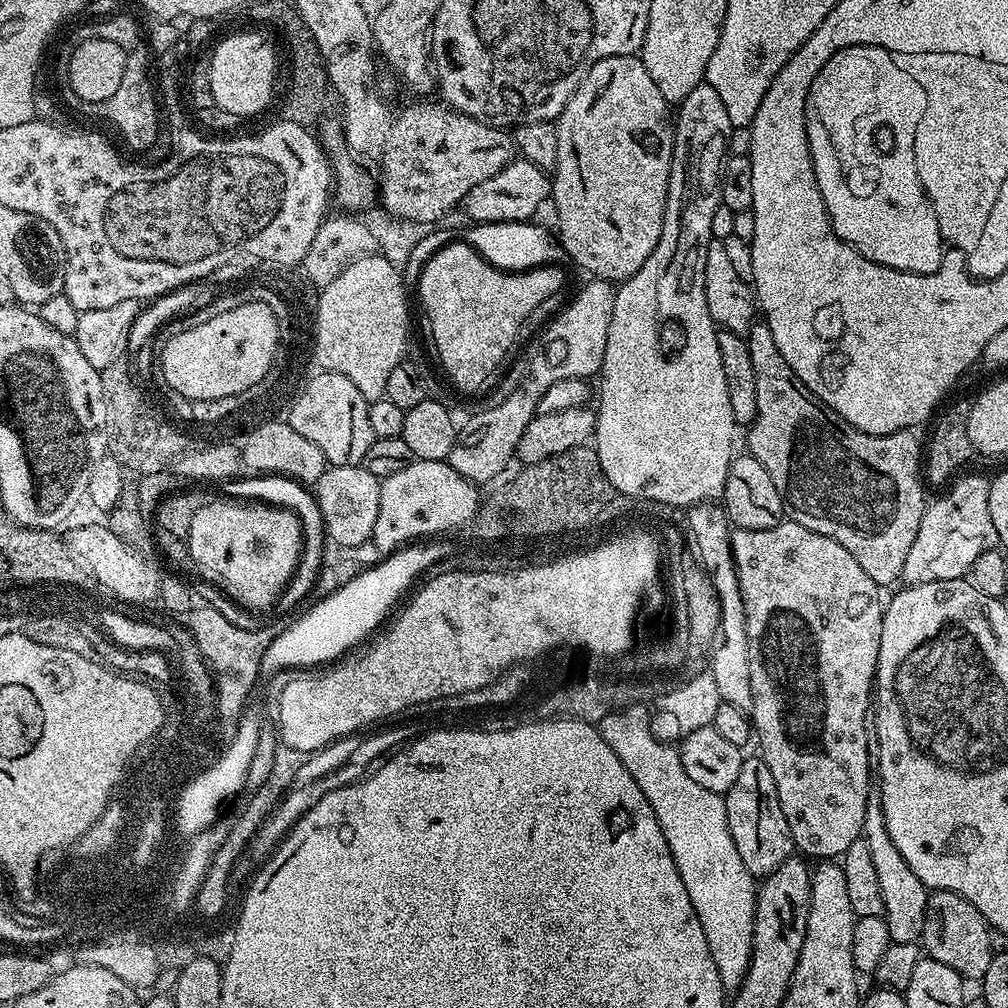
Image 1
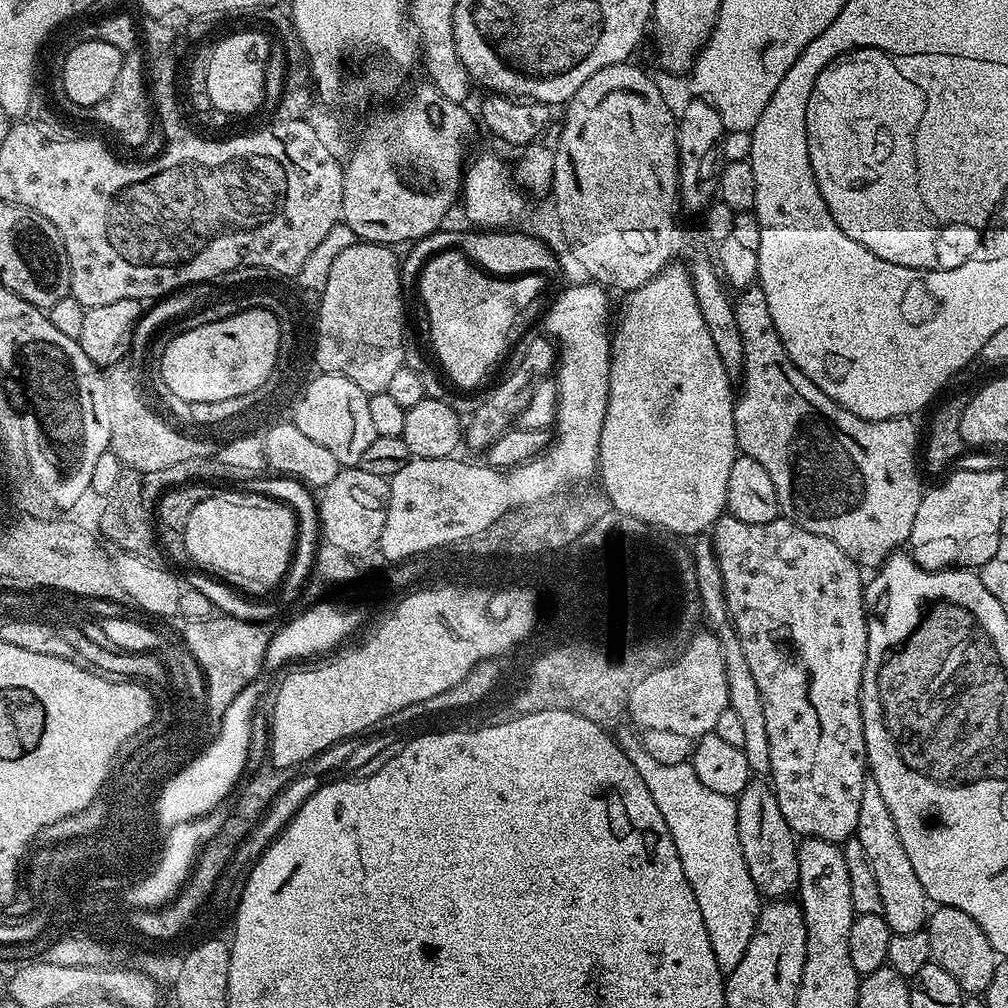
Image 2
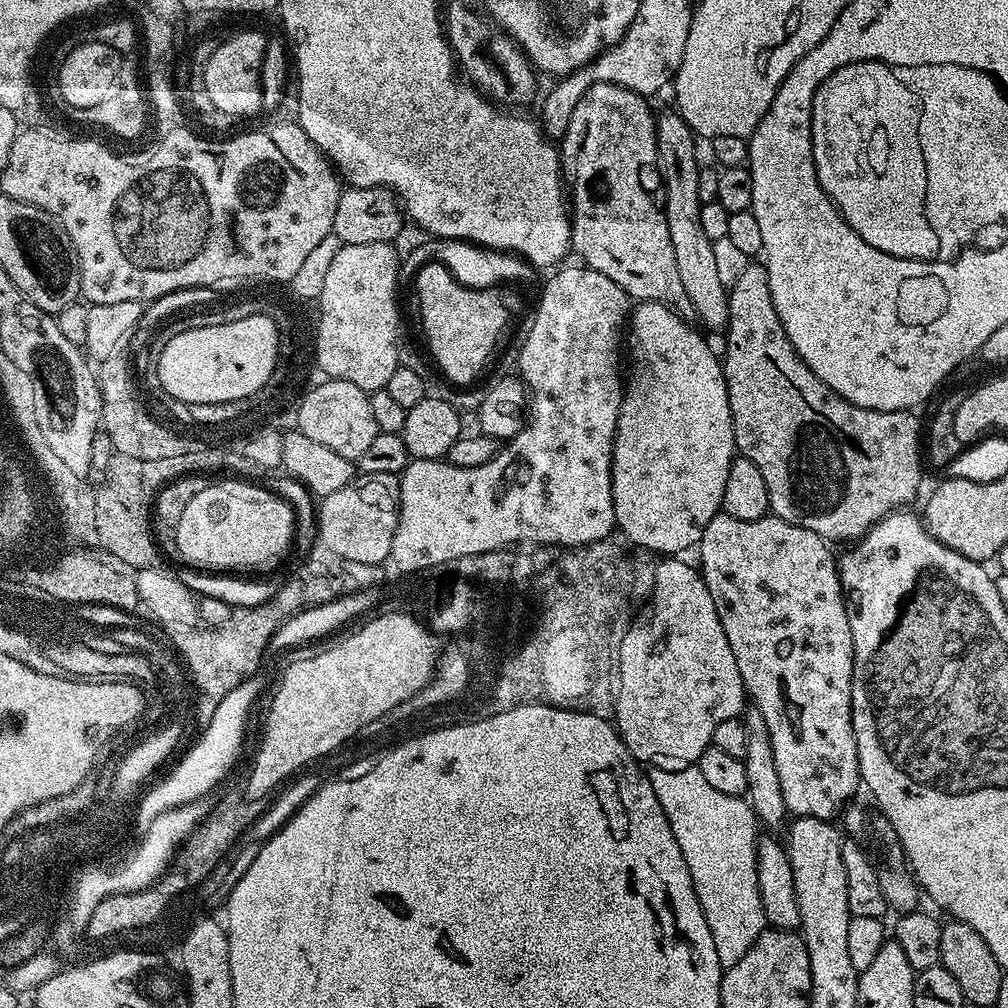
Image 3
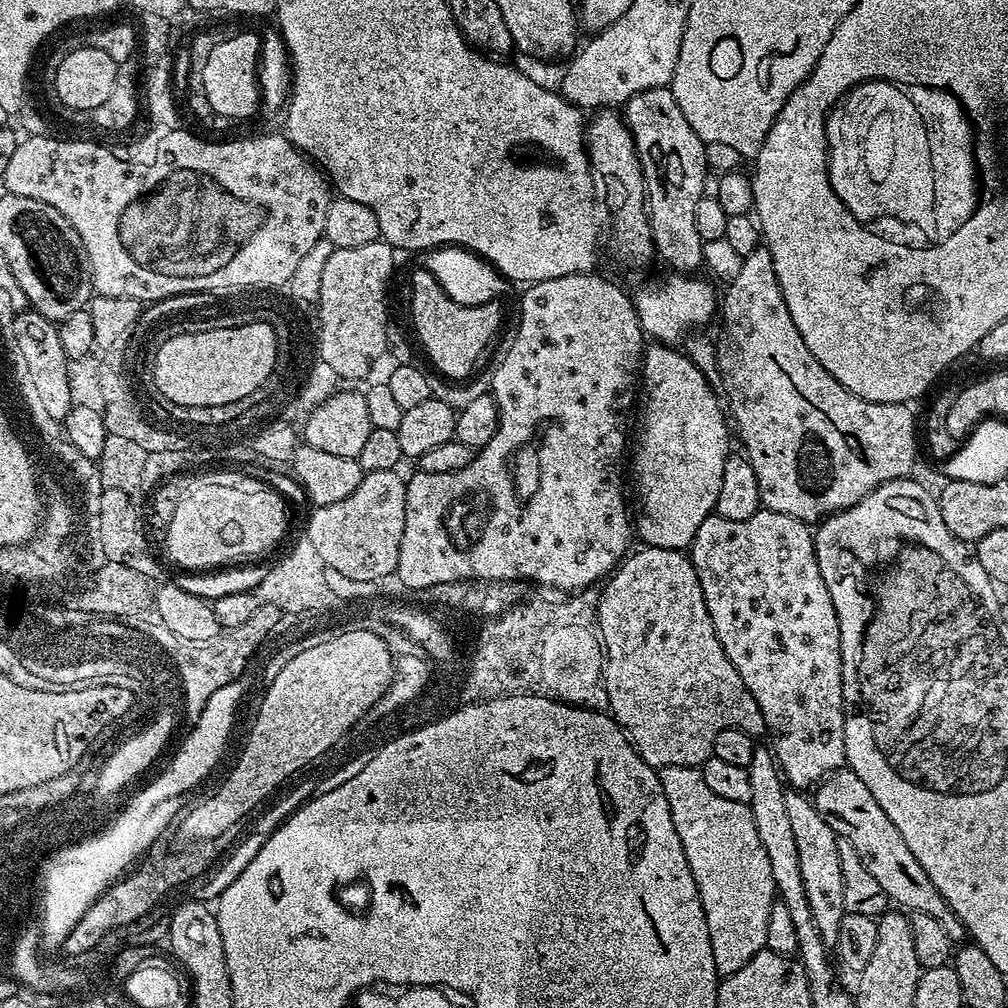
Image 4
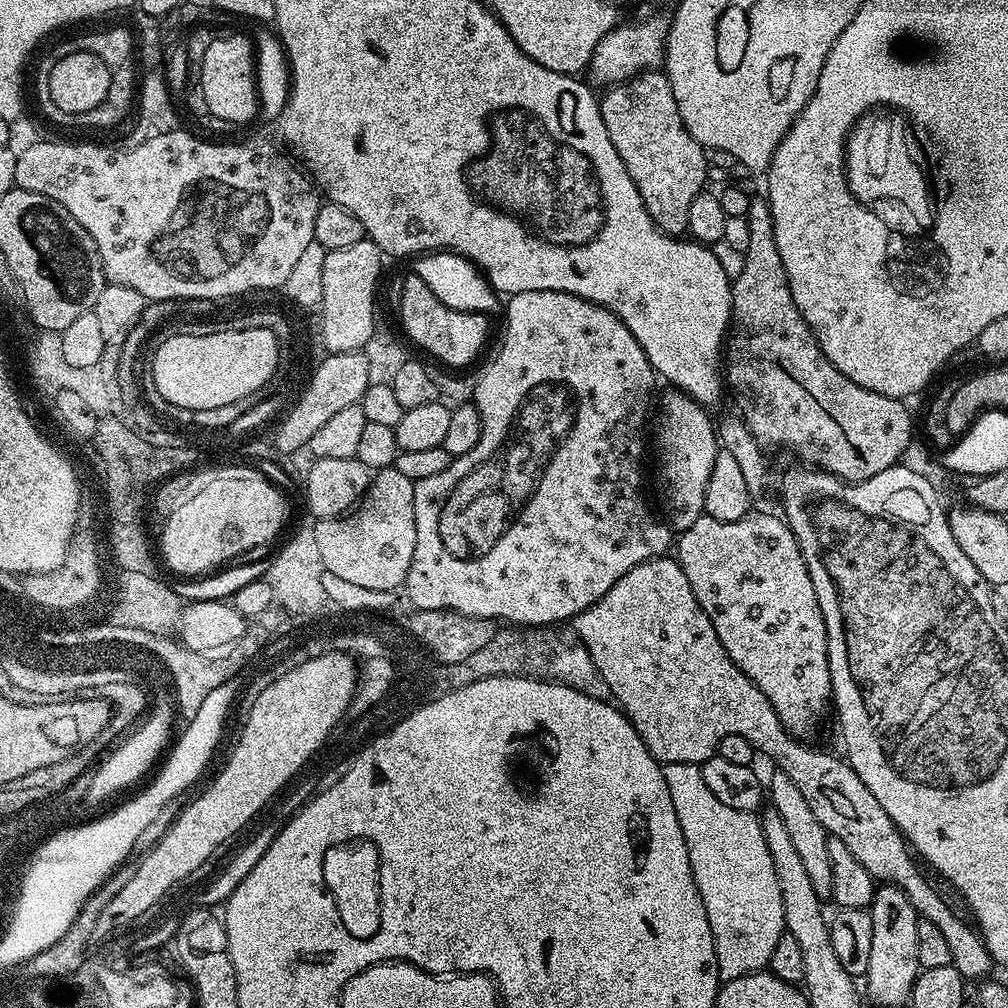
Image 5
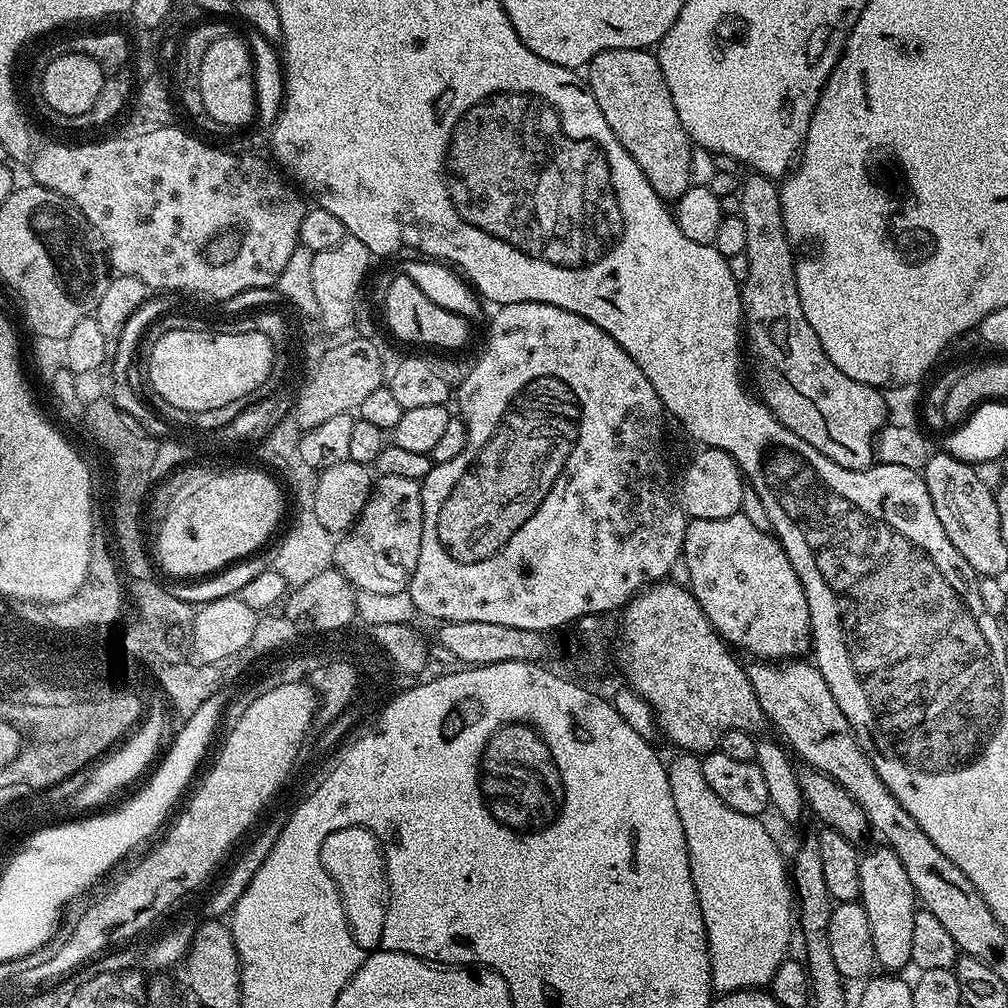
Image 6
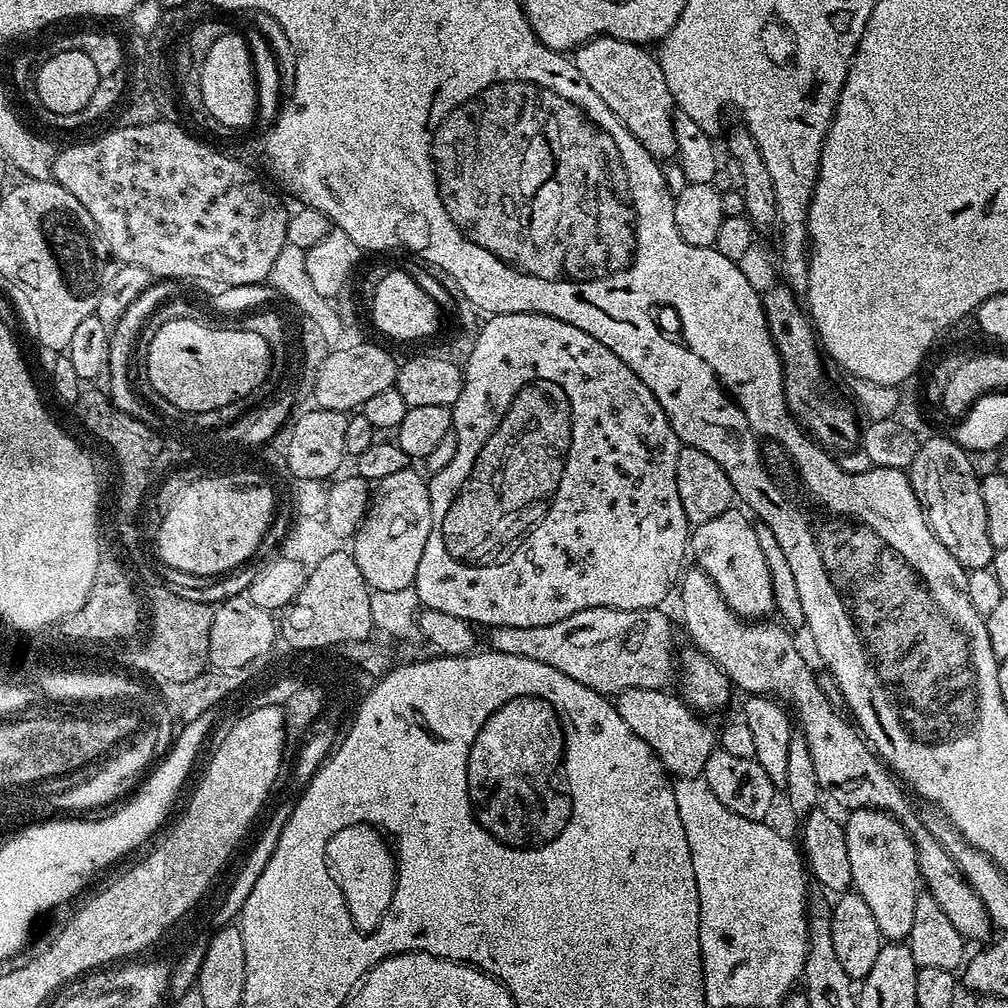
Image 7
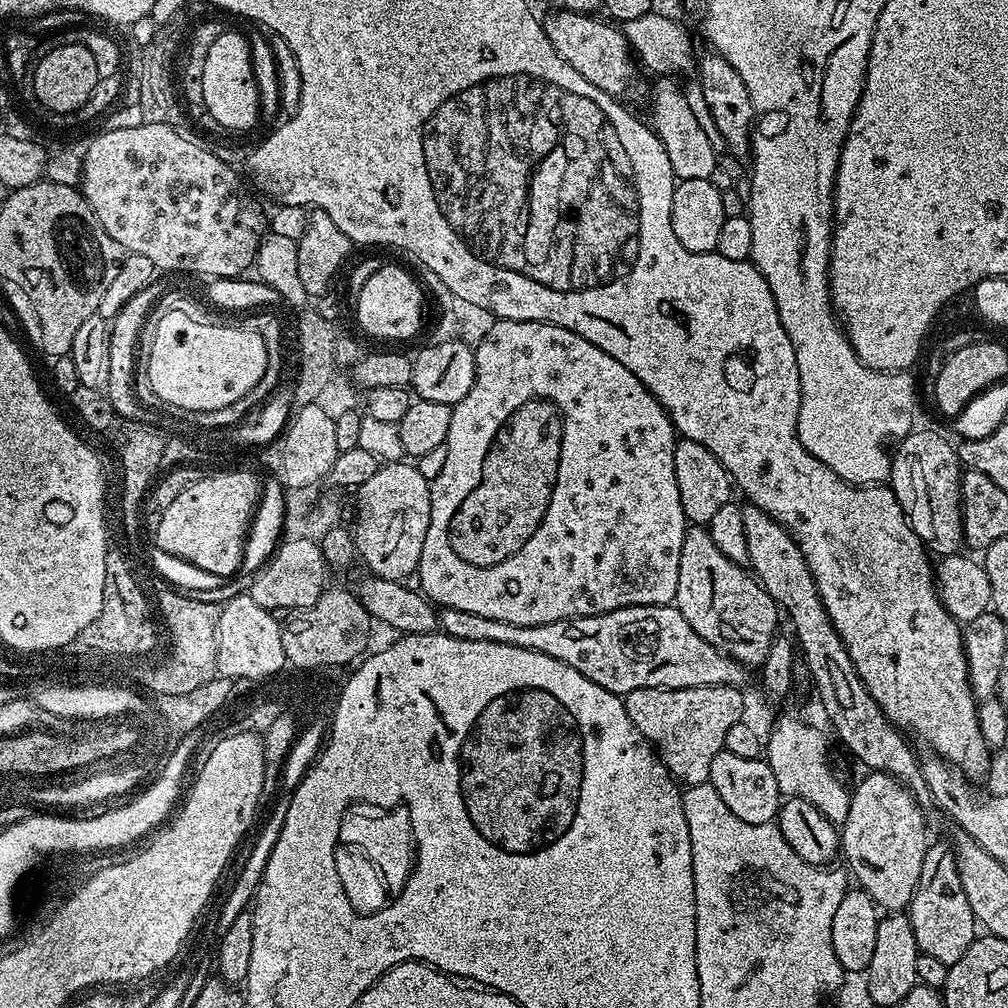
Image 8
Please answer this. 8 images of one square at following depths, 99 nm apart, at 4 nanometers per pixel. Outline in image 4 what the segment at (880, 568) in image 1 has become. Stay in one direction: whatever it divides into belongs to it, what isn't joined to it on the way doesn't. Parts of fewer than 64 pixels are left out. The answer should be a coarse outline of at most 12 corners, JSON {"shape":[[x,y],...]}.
{"shape":[[767,246],[718,304],[761,505],[819,522],[916,464],[908,404],[810,354]]}

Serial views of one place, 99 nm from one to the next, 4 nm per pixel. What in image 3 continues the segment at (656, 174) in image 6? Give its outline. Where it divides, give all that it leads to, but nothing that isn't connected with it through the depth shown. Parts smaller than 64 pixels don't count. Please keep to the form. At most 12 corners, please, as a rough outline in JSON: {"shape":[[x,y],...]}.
{"shape":[[656,116],[656,166],[678,278],[709,333],[728,288],[702,231],[694,133]]}

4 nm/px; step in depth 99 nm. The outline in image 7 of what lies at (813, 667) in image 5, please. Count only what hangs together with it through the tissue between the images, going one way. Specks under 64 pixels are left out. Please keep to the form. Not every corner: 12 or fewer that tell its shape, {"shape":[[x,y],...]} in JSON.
{"shape":[[733,506],[695,525],[690,556],[737,616],[776,604],[752,520]]}

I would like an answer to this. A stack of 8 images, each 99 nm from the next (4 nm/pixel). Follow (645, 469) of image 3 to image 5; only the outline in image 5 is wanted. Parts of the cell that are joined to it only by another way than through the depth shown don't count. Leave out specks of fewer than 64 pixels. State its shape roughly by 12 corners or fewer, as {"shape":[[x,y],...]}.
{"shape":[[679,390],[660,408],[671,523],[703,515],[718,451],[708,412]]}

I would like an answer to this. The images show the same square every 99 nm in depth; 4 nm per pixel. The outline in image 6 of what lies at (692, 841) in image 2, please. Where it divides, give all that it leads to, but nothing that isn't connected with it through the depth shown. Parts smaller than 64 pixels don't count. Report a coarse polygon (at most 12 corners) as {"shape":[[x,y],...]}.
{"shape":[[696,754],[670,794],[720,994],[771,985],[794,890],[765,821]]}

